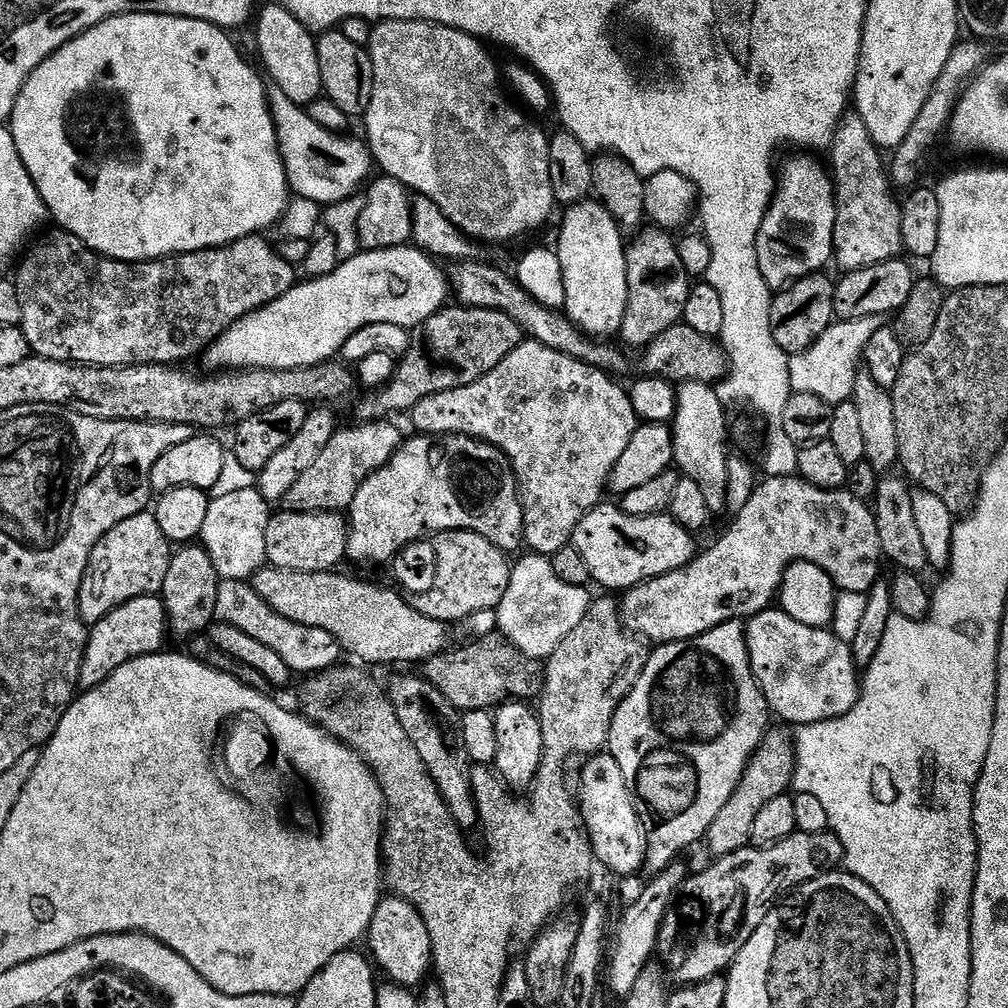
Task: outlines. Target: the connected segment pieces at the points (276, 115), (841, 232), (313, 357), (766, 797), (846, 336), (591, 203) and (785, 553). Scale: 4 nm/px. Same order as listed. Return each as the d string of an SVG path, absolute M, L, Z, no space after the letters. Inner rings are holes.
M269 87L267 93L268 109L276 127L276 141L289 189L297 197L309 199L321 206L337 204L357 195L369 179L368 171L374 168L367 143L363 139L347 140L347 135L326 130L314 122L311 111L290 102L290 98L286 98L280 88Z
M854 110L845 112L830 149L830 175L836 190L836 221L832 255L834 264L847 274L878 266L887 260L899 260L905 255L902 242L901 201L892 197L894 186L882 149L870 138L866 122Z
M414 246L361 250L326 278L305 279L282 298L246 314L203 353L212 370L298 370L339 357L350 334L374 322L419 329L450 300L445 269Z
M769 729L765 733L762 743L752 756L744 771L742 782L738 789L730 796L730 801L722 806L721 813L707 832L704 844L712 852L712 856L719 858L736 853L750 843L750 831L754 826L755 815L766 806L771 799L785 795L792 785L793 770L796 768L795 745L791 735L782 730Z
M883 316L858 318L857 320L837 319L813 344L787 361L790 366L790 382L793 392L814 394L830 405L846 404L851 401L857 376L862 372L862 361L866 342L878 329L885 327Z
M595 198L581 200L567 209L564 221L560 224L560 237L554 243L554 251L558 262L562 262L562 283L566 286L566 302L563 311L569 320L584 333L593 338L612 338L619 333L622 322L626 318L626 298L628 283L628 253L626 251L626 236L614 222L610 210L600 205Z
M770 476L759 481L746 506L735 513L728 533L704 553L693 555L687 568L679 568L670 574L662 574L647 580L637 588L623 593L624 604L619 605L620 618L631 635L653 640L653 645L673 644L679 640L693 640L731 620L743 621L764 612L777 599L780 583L786 570L796 560L814 562L822 566L836 583L840 592L863 592L867 594L881 579L882 542L878 542L876 513L865 501L854 498L846 490L822 490L807 484L795 476Z

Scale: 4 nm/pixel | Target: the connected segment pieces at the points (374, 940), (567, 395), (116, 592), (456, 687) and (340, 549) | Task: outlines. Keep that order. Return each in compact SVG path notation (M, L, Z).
M388 894L381 899L368 927L367 944L369 948L367 951L375 967L381 973L384 971L388 975L385 977L391 983L398 984L402 988L419 989L433 971L430 930L426 930L426 922L422 922L422 914L418 914L414 905L402 896Z
M525 339L524 343L518 345L509 356L502 358L502 362L498 362L498 366L494 366L494 370L490 370L490 374L478 378L478 382L474 382L470 386L446 390L442 394L430 394L430 398L422 398L422 402L418 402L418 406L412 408L410 419L412 419L417 433L426 436L469 436L475 440L485 440L487 444L492 444L498 450L505 452L512 461L516 483L520 486L520 504L524 507L524 543L529 549L532 547L536 551L533 553L537 557L550 558L558 550L569 547L578 522L582 522L582 518L586 518L586 514L590 510L594 510L596 505L605 499L604 492L606 493L608 488L608 479L614 470L614 462L618 462L618 458L622 458L626 445L636 433L638 421L634 414L634 406L630 406L630 398L625 385L615 384L612 380L615 379L600 368L590 366L581 360L575 360L573 356L567 356L558 350L550 350L537 340Z
M145 510L118 522L94 546L84 581L80 587L80 616L85 624L97 624L103 616L110 614L118 606L139 596L155 596L166 582L166 570L170 570L173 545L162 534L155 511Z
M495 632L469 642L458 650L445 650L423 661L420 668L421 676L461 712L492 710L508 699L528 702L537 699L543 692L541 663L510 645L502 634Z
M289 512L280 513L269 519L266 528L266 554L268 564L282 570L298 570L299 572L331 572L339 569L340 559L348 554L348 521L339 512Z

